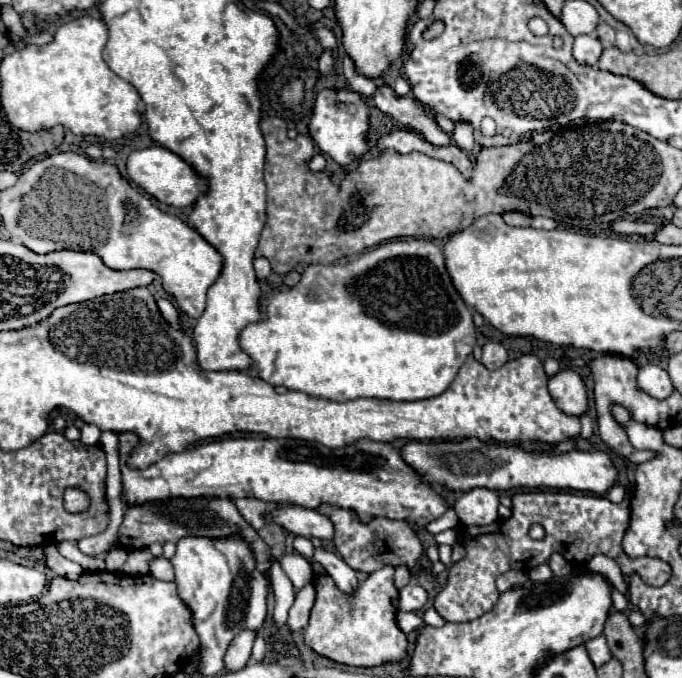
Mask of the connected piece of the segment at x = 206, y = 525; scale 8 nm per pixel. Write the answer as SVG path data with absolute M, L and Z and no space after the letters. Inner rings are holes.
M172 497L166 501L146 501L142 505L126 505L124 521L118 529L118 541L124 549L144 549L152 543L176 543L180 537L186 535L208 535L208 537L228 537L234 533L242 533L244 539L252 545L252 551L258 561L258 569L268 573L270 569L270 549L258 537L258 533L242 519L232 499L222 497Z

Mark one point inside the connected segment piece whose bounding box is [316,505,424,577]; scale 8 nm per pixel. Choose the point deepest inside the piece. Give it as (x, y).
(370, 546)

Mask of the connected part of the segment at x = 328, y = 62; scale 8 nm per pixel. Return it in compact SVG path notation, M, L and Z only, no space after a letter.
M324 49L322 51L322 55L320 55L320 59L318 59L318 65L320 65L320 73L330 73L332 71L332 67L334 67L334 55L332 55L334 51L332 49Z

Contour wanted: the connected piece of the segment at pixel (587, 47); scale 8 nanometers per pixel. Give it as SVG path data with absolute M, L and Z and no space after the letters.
M578 35L574 39L574 59L578 63L596 67L598 59L602 55L602 41L594 35Z

